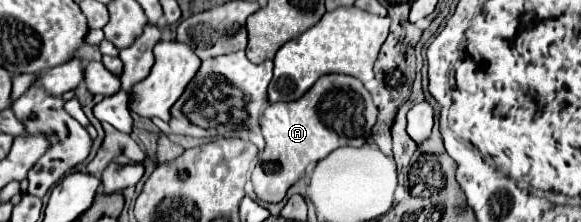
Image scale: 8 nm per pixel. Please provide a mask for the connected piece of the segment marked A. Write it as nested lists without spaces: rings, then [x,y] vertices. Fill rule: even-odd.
[[[326,74],[318,78],[318,84],[314,84],[300,100],[270,104],[260,120],[262,136],[266,140],[260,160],[276,162],[280,166],[278,170],[260,170],[262,174],[252,174],[256,196],[262,202],[280,202],[288,188],[304,174],[308,164],[316,164],[340,146],[362,146],[370,136],[376,114],[378,108],[374,106],[370,92],[360,80],[346,74]]]

